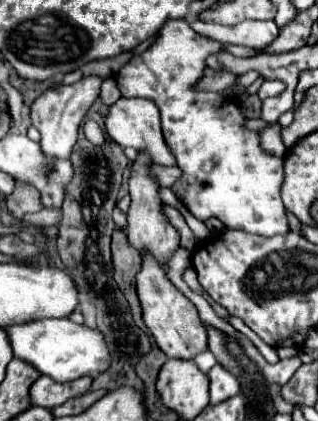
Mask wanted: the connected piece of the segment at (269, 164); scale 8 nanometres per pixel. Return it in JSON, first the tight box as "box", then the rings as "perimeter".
{"box":[116,20,290,236],"perimeter":[[[168,20],[162,30],[158,32],[156,40],[146,48],[146,52],[132,56],[116,74],[118,88],[122,96],[126,98],[148,98],[154,100],[154,104],[160,110],[162,116],[162,132],[166,138],[166,144],[172,146],[172,152],[176,156],[178,168],[182,170],[180,180],[172,186],[172,192],[180,196],[186,204],[186,208],[196,216],[198,220],[208,220],[210,216],[218,216],[224,226],[228,228],[240,228],[252,234],[260,236],[274,236],[284,234],[290,230],[286,208],[280,198],[280,184],[284,178],[284,162],[276,156],[266,154],[258,146],[258,134],[254,130],[244,130],[240,124],[244,122],[244,116],[236,102],[216,94],[216,92],[198,92],[190,90],[198,78],[202,76],[202,70],[206,66],[206,58],[210,54],[224,52],[224,46],[214,40],[206,38],[190,28],[186,20]]]}

